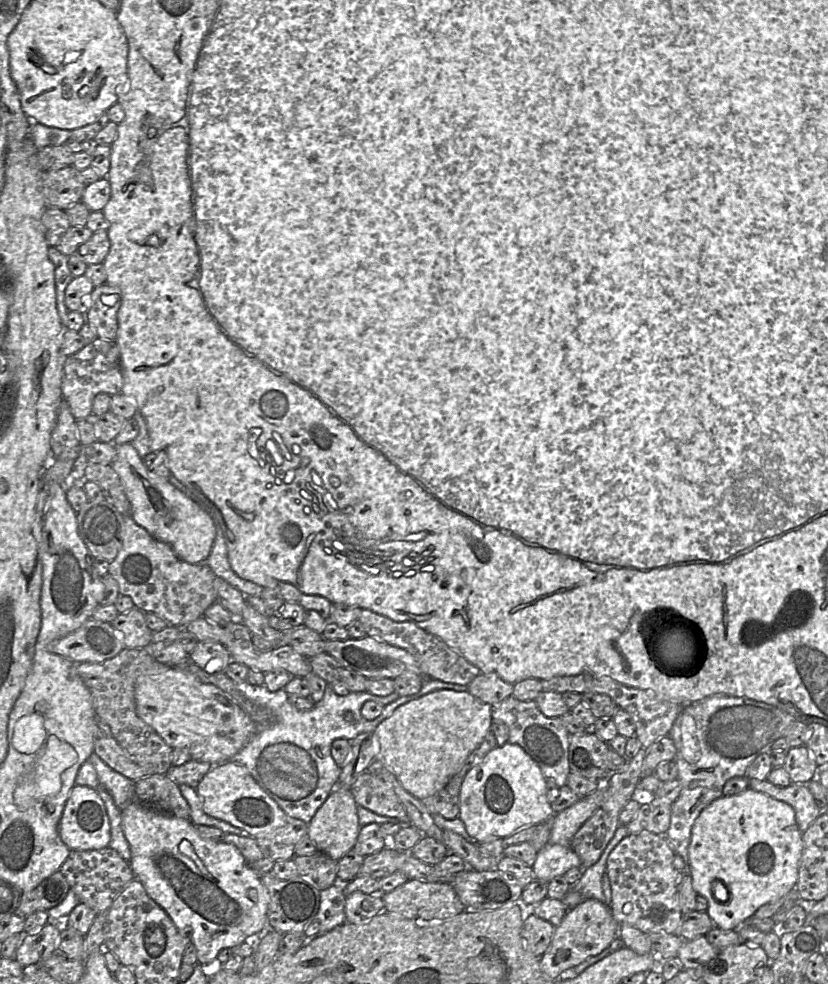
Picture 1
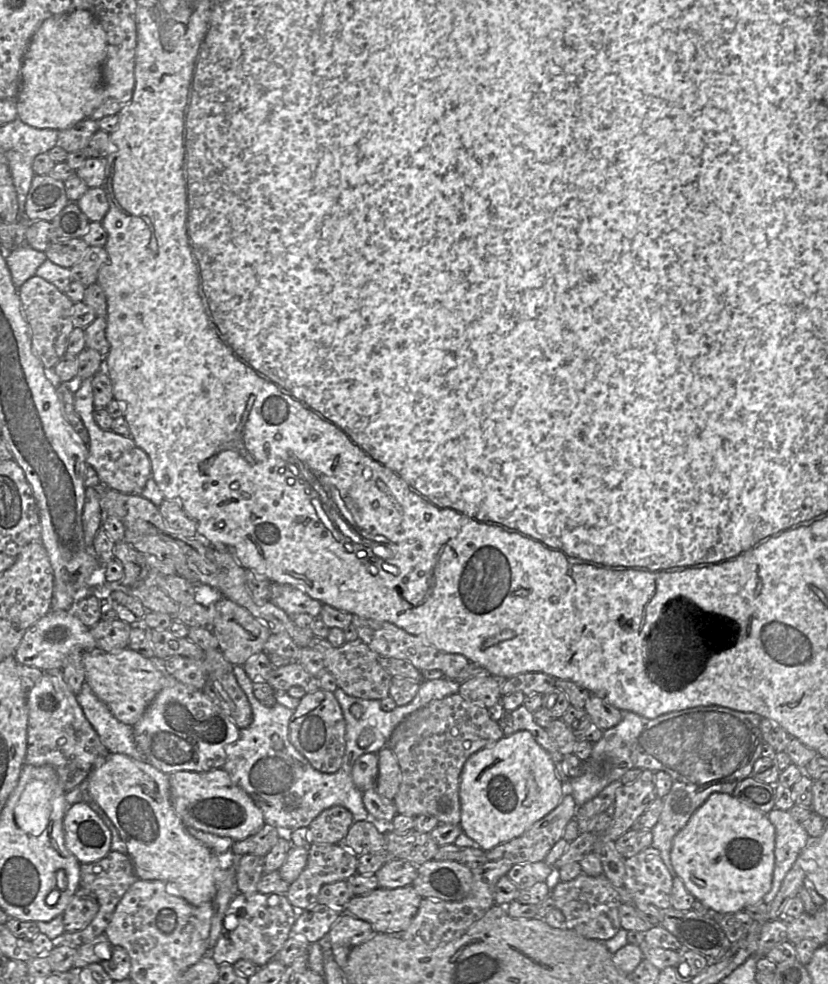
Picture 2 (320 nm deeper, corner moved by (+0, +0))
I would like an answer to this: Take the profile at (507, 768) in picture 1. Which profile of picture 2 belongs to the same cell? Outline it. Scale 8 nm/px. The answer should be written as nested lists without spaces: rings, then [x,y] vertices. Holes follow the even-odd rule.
[[[526,730],[504,736],[494,744],[472,754],[460,775],[460,826],[485,852],[521,836],[535,822],[554,810],[564,795],[563,784],[557,777],[550,754]]]

